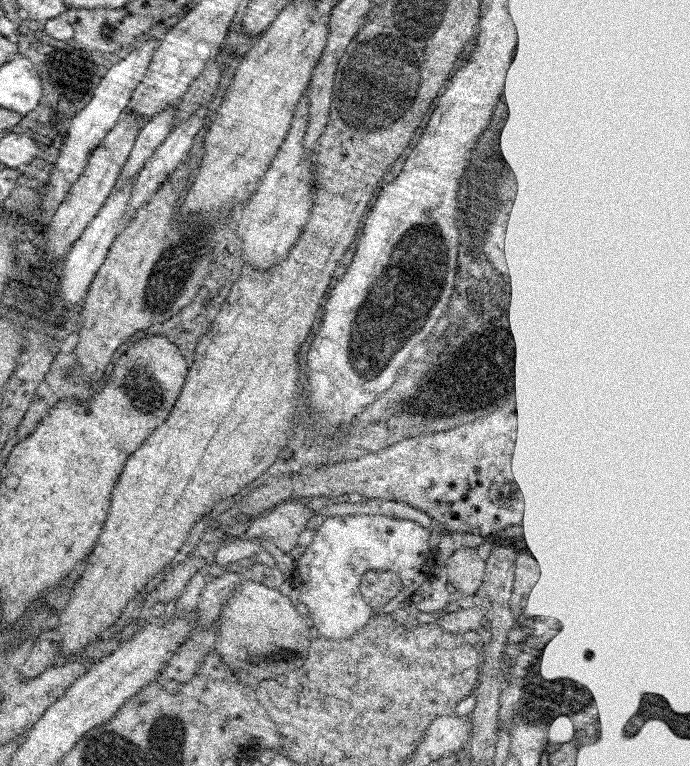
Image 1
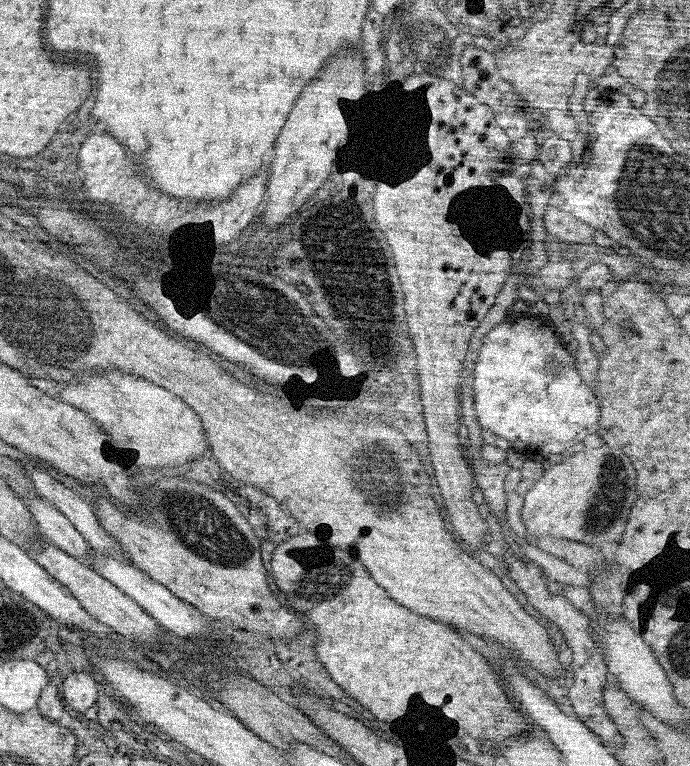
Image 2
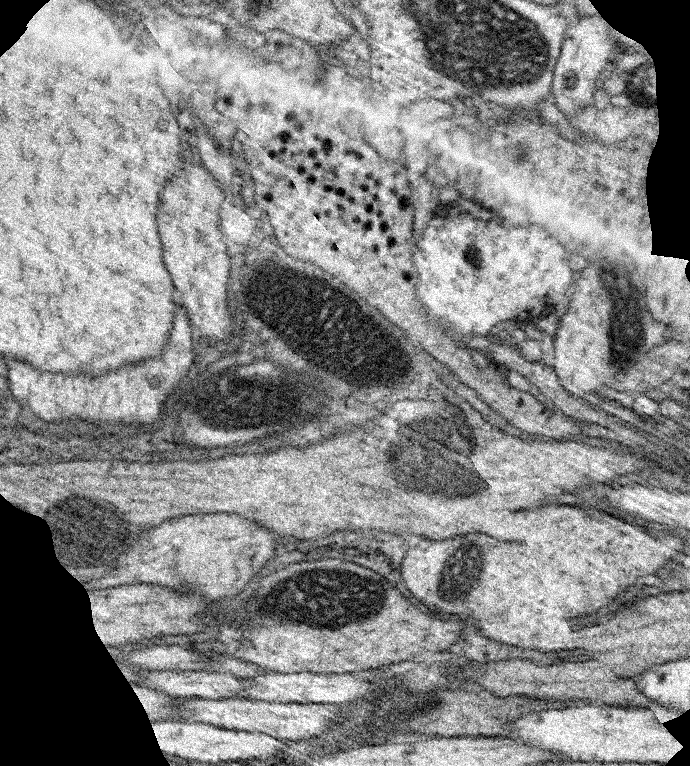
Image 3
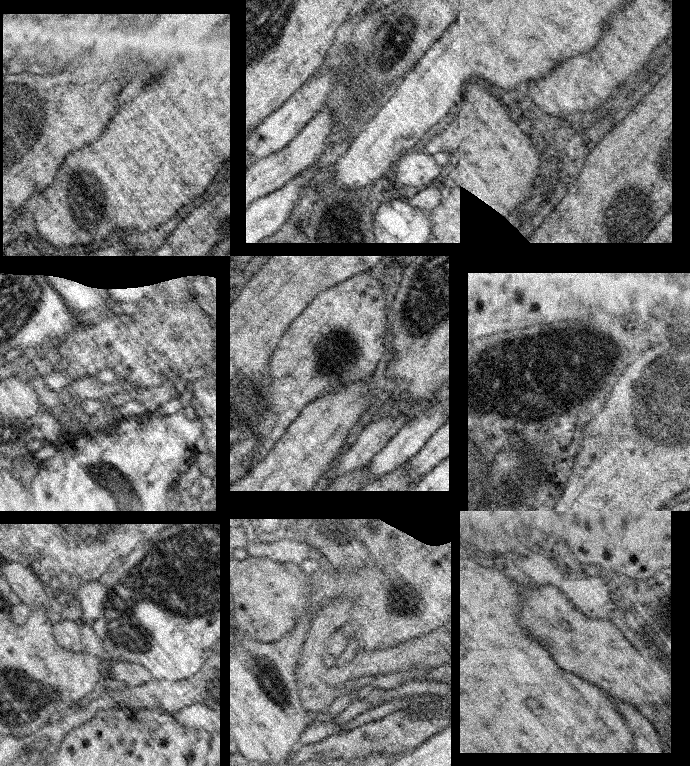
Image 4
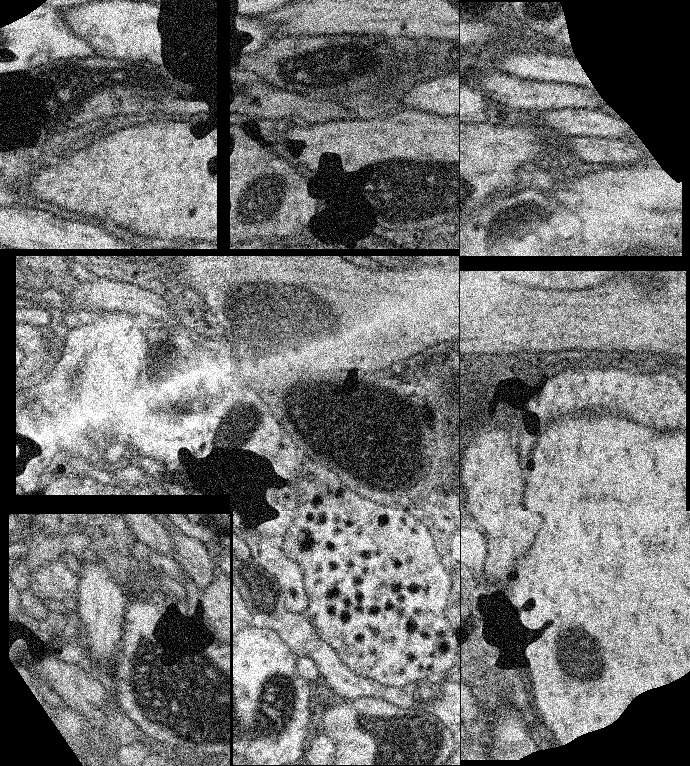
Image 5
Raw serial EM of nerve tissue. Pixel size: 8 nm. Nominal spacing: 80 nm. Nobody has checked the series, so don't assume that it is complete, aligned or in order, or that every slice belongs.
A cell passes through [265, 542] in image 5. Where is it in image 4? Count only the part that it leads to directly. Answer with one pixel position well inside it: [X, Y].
[194, 716]

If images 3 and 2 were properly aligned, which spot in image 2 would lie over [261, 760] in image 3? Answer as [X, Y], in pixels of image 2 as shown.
[48, 610]

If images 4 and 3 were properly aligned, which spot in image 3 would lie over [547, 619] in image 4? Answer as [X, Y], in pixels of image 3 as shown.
[192, 221]

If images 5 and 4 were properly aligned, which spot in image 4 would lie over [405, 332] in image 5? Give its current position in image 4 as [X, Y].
[590, 471]

